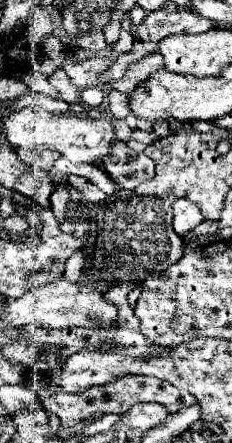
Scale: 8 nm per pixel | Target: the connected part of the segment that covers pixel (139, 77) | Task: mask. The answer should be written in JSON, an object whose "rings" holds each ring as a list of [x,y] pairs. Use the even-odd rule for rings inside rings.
{"rings":[[[148,54],[146,58],[140,58],[138,62],[134,62],[134,66],[130,66],[130,70],[122,78],[112,80],[106,86],[112,88],[112,90],[130,94],[136,86],[140,86],[152,72],[160,70],[162,66],[164,66],[164,60],[162,60],[160,54]]]}

